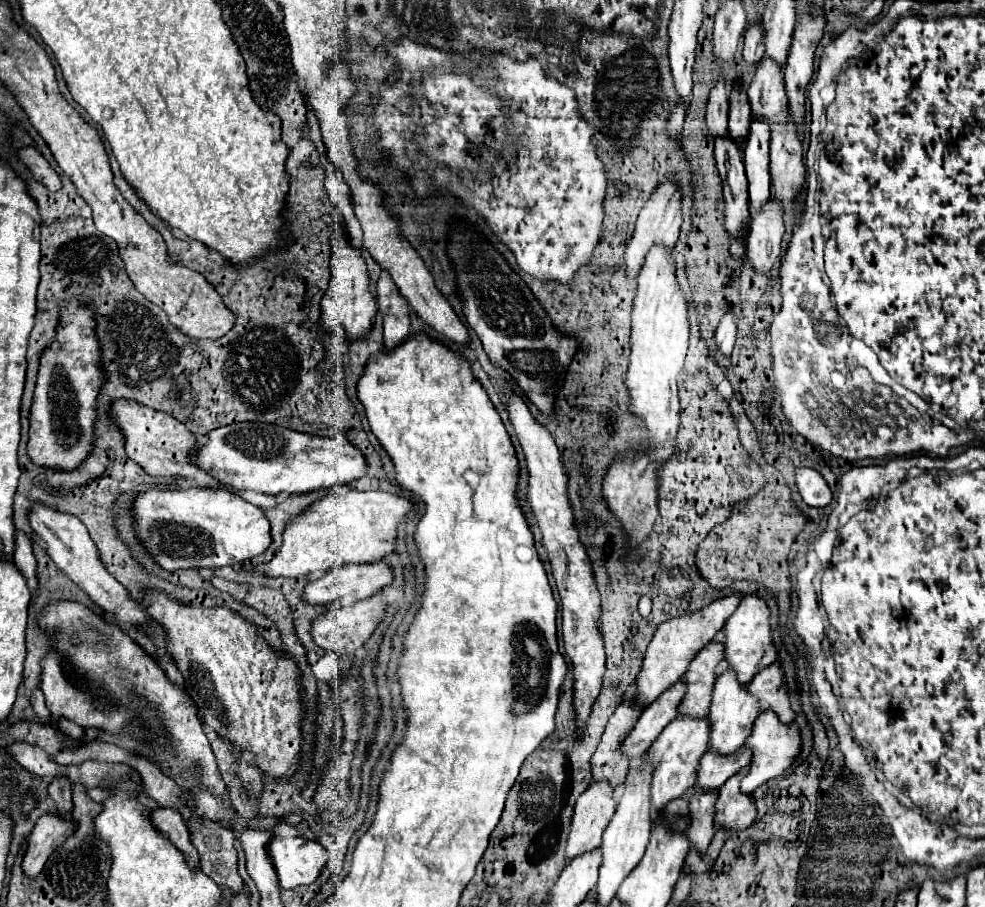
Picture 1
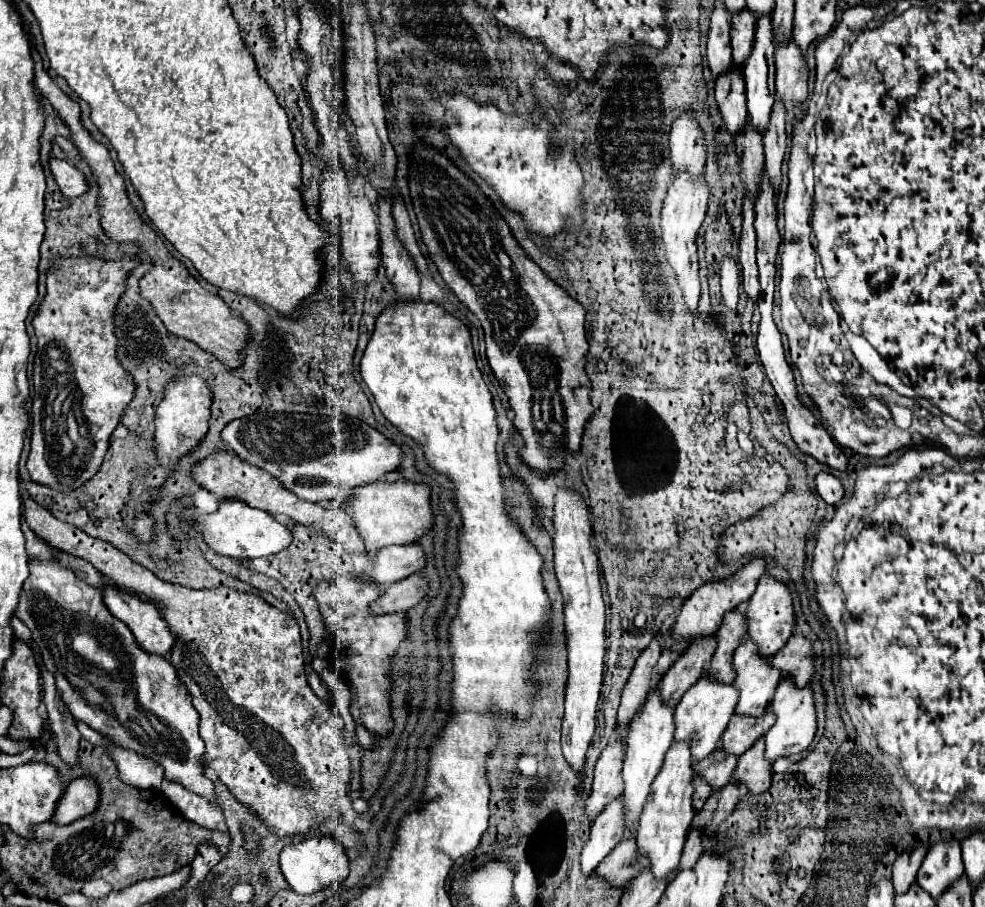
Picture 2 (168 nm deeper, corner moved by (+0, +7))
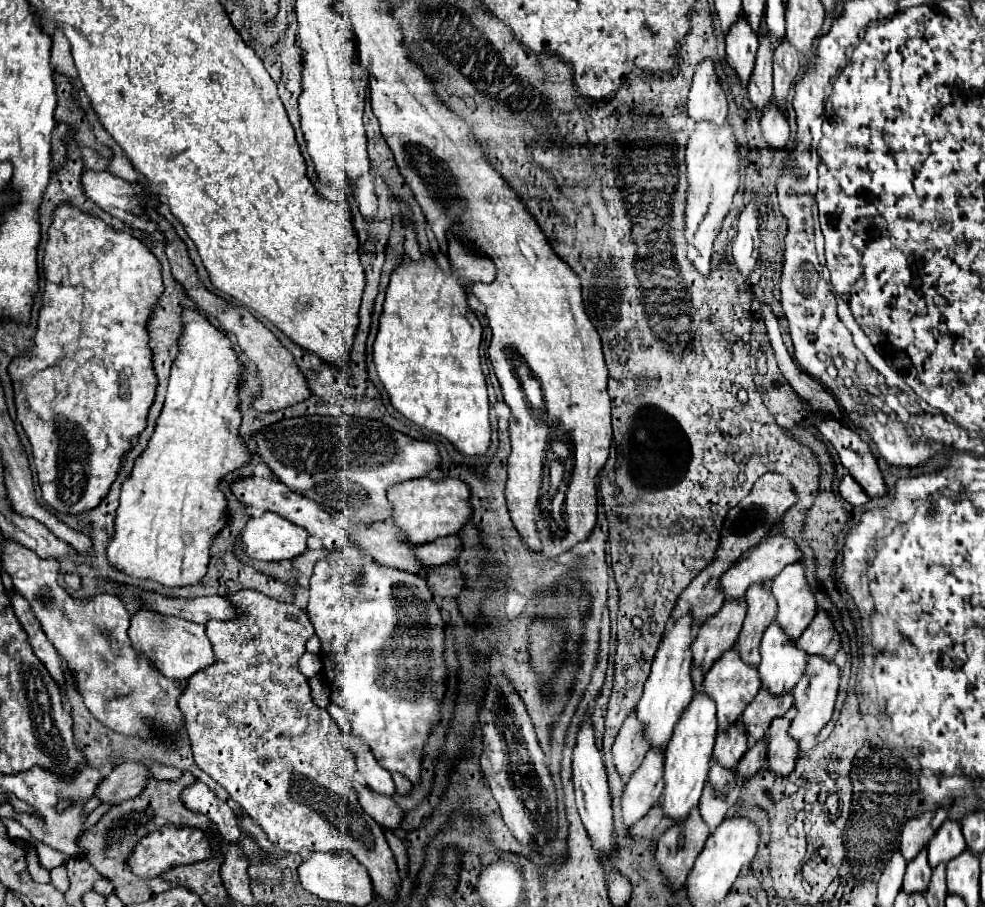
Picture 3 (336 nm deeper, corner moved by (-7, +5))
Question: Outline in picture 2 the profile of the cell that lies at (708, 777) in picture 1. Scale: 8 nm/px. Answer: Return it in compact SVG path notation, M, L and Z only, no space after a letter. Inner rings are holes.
M769 711L759 719L751 719L751 717L743 719L733 715L727 729L721 735L719 749L727 755L741 757L759 737L763 737L771 729L773 723L775 723L775 717Z

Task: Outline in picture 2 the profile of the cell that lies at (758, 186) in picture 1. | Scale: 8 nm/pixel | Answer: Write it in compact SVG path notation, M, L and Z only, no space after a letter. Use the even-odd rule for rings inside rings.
M763 17L757 23L755 29L755 47L751 51L751 57L747 59L747 65L743 67L745 77L745 93L747 93L747 117L749 125L757 129L761 135L767 131L767 123L771 117L771 107L775 103L775 63L773 63L773 33L771 33L771 19Z

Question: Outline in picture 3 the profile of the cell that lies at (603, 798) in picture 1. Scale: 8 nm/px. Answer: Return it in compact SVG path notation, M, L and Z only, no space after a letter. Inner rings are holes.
M636 709L634 713L630 713L630 717L626 717L616 741L614 741L614 747L612 747L612 755L614 755L614 763L616 763L616 769L620 771L622 777L628 777L632 775L644 755L646 755L646 741L642 741L642 725L638 725L638 717L636 717Z

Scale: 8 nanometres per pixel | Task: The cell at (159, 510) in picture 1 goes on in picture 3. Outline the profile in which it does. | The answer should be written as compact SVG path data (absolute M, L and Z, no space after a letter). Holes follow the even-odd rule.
M276 513L252 517L244 527L244 547L250 559L282 561L294 559L306 551L308 533L300 525L282 519Z

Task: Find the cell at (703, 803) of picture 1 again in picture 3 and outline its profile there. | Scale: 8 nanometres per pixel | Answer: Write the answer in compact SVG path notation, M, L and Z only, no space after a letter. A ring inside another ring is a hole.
M736 721L734 725L730 725L730 729L718 731L714 745L714 759L726 769L734 769L742 759L742 755L746 753L746 749L748 749L746 729L742 729L742 723Z

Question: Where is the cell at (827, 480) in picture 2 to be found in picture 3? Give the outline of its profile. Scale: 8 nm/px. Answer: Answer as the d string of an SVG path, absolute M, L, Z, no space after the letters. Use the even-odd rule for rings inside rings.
M846 475L840 483L840 495L850 503L850 505L864 505L870 497L866 495L866 491L858 485L858 481L854 481L854 477Z

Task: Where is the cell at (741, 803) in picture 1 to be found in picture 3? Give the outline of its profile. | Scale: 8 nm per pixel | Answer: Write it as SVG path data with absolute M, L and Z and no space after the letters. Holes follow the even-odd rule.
M794 707L790 713L784 713L782 717L776 717L768 729L768 769L776 775L790 775L796 759L798 759L798 741L794 741L788 735L790 721L794 719Z

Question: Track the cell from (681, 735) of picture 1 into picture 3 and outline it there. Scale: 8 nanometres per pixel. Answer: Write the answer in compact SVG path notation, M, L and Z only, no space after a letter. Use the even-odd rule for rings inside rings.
M728 649L726 653L722 653L716 663L710 667L710 671L704 675L704 681L700 685L700 689L704 693L708 693L718 707L718 727L724 729L728 725L732 725L736 719L740 719L742 711L746 709L746 705L756 697L758 689L760 689L760 677L758 677L758 665L746 665L740 657L738 657L738 649Z

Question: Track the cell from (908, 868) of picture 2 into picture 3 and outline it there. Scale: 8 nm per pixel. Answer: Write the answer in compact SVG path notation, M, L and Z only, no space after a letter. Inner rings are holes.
M938 807L936 811L924 811L916 817L912 817L904 829L900 839L900 849L906 857L906 861L914 859L920 849L926 847L926 843L932 839L932 835L938 831L938 827L946 821L946 807Z

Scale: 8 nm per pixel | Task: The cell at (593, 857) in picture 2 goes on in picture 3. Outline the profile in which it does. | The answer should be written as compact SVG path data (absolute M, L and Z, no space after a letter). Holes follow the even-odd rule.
M646 753L642 765L632 773L626 783L622 797L622 817L624 825L632 827L638 819L642 819L650 807L660 801L662 795L662 761L658 753Z

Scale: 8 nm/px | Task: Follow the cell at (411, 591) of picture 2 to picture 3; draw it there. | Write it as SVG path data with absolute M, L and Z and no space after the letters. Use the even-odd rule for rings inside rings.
M440 565L440 567L432 567L428 571L426 581L430 583L430 589L434 595L448 595L448 597L456 597L462 587L464 587L464 575L458 569L458 565Z

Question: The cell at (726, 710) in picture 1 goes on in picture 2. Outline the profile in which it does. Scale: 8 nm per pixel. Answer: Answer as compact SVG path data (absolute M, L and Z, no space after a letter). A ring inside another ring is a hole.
M747 639L733 655L735 681L731 685L739 693L735 715L761 717L781 679L781 673L769 667L769 659L761 659L755 649L755 643Z

